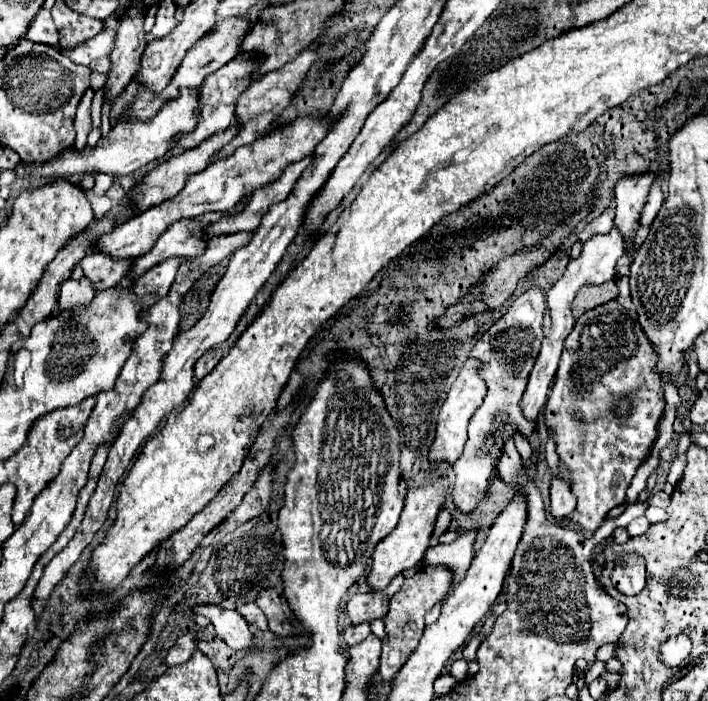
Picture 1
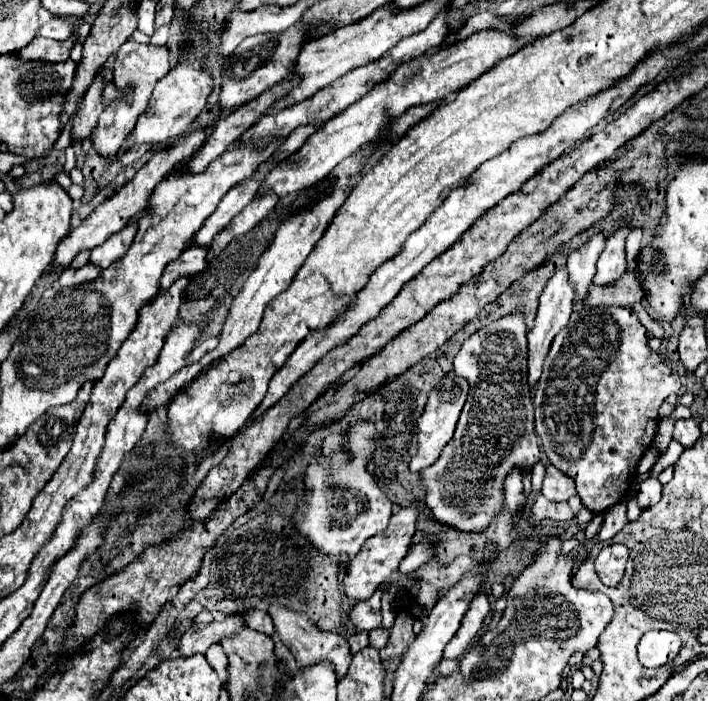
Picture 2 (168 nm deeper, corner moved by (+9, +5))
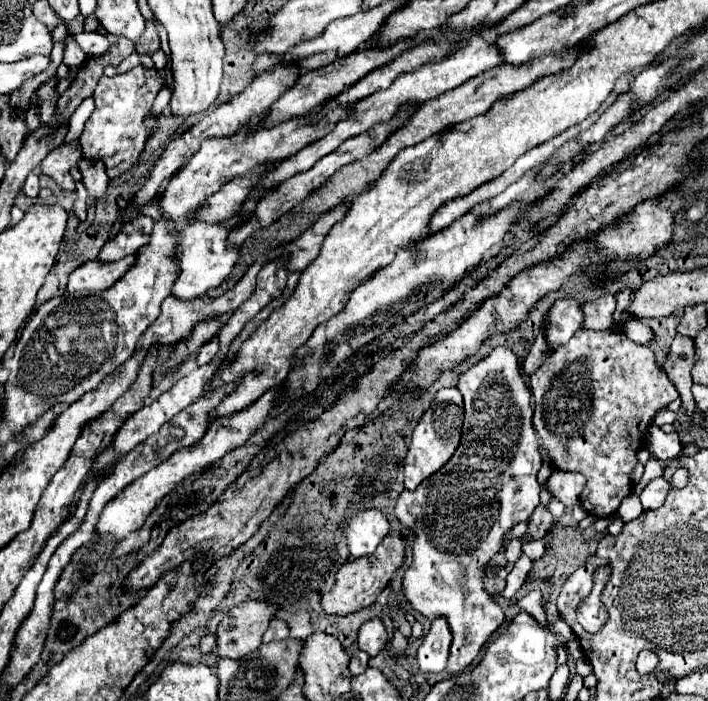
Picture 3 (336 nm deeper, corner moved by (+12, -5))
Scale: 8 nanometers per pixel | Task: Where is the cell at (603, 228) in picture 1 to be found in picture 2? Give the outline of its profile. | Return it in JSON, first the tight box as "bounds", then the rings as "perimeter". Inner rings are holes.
{"bounds":[567,233,605,311],"perimeter":[[[601,233],[593,235],[589,243],[585,243],[581,249],[571,251],[567,259],[567,271],[569,271],[569,281],[571,287],[575,289],[575,301],[573,301],[573,311],[583,309],[583,299],[589,293],[589,287],[593,285],[593,275],[595,275],[595,263],[605,249],[605,239]]]}

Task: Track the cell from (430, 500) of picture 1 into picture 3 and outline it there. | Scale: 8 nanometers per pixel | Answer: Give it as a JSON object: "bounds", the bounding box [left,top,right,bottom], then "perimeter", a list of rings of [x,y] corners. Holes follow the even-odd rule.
{"bounds":[324,535,406,615],"perimeter":[[[386,535],[382,543],[376,547],[376,551],[368,557],[358,557],[352,561],[346,561],[344,567],[340,567],[336,575],[336,583],[328,595],[324,595],[324,611],[332,615],[350,615],[354,611],[366,609],[372,603],[376,603],[376,597],[386,589],[388,581],[394,577],[396,569],[404,561],[404,549],[406,539],[400,535]]]}

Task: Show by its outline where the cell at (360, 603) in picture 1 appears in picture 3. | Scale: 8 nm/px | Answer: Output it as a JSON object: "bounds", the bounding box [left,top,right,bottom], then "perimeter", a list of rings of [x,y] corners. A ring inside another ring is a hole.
{"bounds":[358,619,386,657],"perimeter":[[[368,619],[358,629],[358,647],[374,657],[380,649],[386,649],[386,629],[380,619]]]}

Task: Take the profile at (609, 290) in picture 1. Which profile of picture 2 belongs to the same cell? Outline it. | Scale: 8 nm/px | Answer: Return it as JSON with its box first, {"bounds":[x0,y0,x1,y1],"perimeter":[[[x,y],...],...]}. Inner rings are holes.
{"bounds":[585,271,647,309],"perimeter":[[[627,271],[617,283],[607,287],[591,285],[589,297],[585,299],[587,307],[595,305],[619,305],[631,309],[635,303],[643,303],[647,299],[647,293],[643,289],[639,271]]]}

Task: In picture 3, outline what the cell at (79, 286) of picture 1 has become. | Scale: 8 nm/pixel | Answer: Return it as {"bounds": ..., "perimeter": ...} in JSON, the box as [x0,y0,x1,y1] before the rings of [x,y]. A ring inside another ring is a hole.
{"bounds":[66,255,134,293],"perimeter":[[[134,255],[124,257],[116,263],[100,263],[100,261],[86,261],[76,271],[70,273],[66,291],[80,293],[80,291],[102,291],[108,285],[116,283],[120,275],[134,263]]]}

